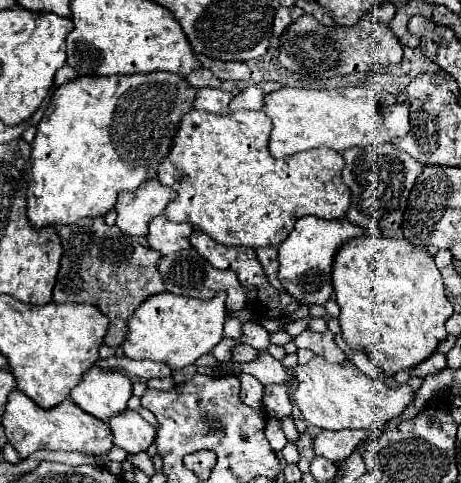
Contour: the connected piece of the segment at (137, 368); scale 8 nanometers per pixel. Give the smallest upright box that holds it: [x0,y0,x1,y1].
[96,356,172,379]

